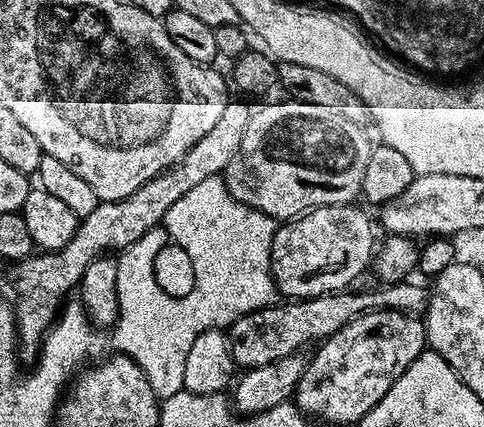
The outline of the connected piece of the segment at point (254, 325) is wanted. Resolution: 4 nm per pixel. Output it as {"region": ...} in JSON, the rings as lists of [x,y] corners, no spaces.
{"region":[[[397,282],[380,286],[377,292],[352,293],[352,290],[345,290],[332,292],[329,296],[312,296],[309,300],[276,302],[267,308],[248,312],[245,316],[238,317],[227,329],[230,354],[241,369],[257,368],[266,366],[278,358],[297,355],[303,344],[308,344],[311,340],[320,342],[333,336],[365,312],[387,310],[409,314],[423,313],[428,306],[429,289],[420,284],[408,283]]]}

